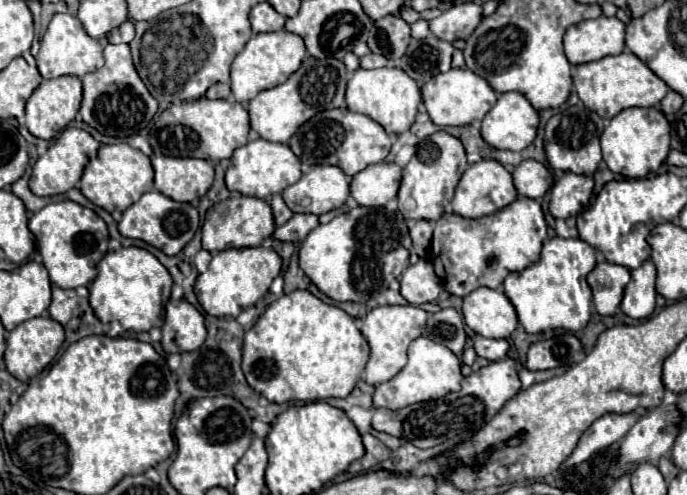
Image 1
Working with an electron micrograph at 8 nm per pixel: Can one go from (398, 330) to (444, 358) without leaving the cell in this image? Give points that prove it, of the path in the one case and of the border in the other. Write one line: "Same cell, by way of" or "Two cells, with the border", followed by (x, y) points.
Two cells, with the border (410, 345), (410, 343), (412, 343), (414, 339), (423, 336)

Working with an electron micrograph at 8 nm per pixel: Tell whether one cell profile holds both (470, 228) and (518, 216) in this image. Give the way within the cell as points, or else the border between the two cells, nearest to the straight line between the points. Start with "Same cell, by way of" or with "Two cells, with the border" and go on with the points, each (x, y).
Same cell, by way of (494, 228), (507, 216)

